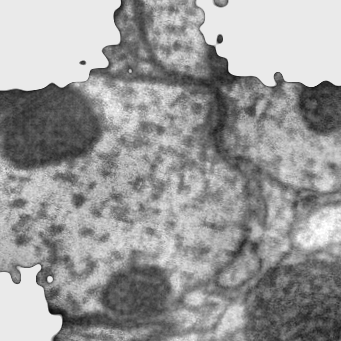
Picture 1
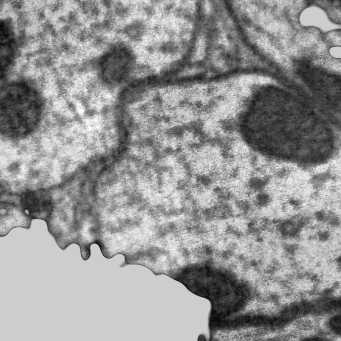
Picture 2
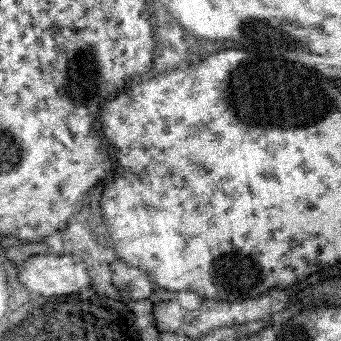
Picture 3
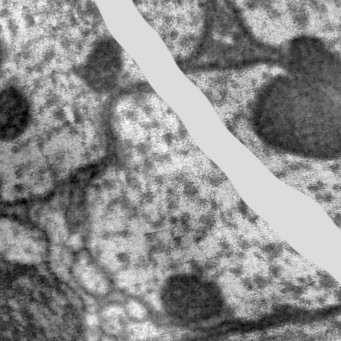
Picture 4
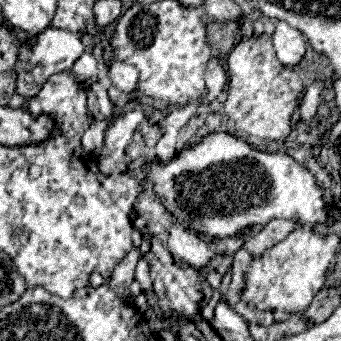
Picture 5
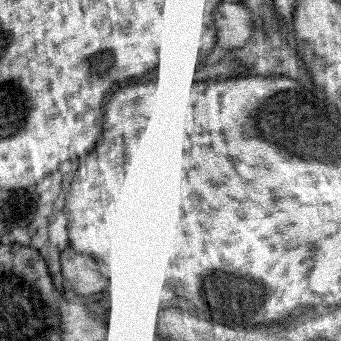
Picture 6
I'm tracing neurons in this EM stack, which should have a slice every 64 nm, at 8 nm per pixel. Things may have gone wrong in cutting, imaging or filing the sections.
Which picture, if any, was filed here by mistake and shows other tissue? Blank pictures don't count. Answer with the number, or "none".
5

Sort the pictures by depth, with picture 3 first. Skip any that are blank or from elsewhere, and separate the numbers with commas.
3, 4, 1, 2, 6

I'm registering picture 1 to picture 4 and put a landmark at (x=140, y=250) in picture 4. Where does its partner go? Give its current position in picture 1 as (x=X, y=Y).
(x=188, y=241)

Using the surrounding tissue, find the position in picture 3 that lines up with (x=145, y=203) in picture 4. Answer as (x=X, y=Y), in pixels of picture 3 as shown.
(x=164, y=198)

